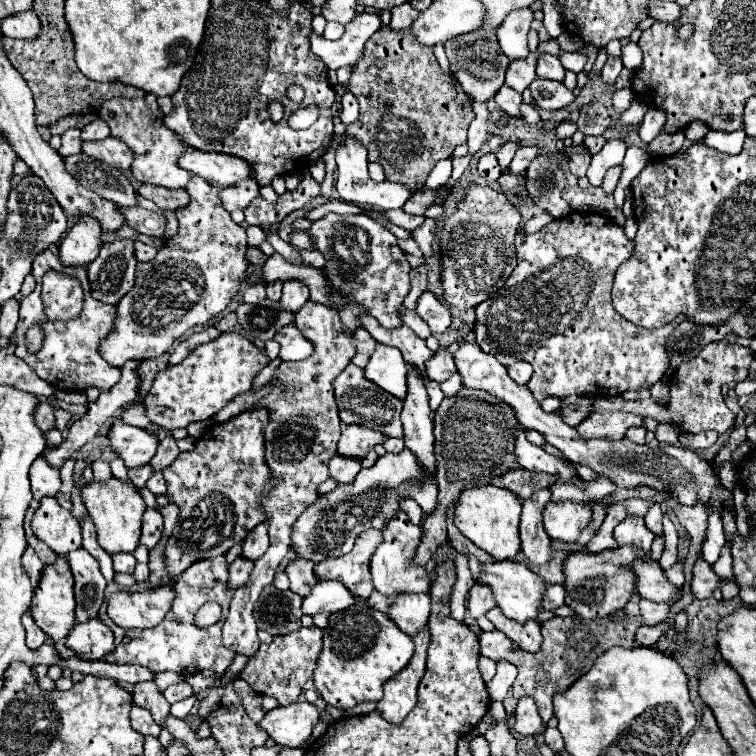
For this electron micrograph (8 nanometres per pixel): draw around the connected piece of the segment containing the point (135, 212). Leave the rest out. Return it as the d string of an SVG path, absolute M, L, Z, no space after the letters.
M121 206L119 210L123 212L125 222L129 224L129 228L133 228L135 232L163 238L163 230L165 230L163 212L149 212L149 210L143 210L139 206L135 206L135 208L123 208Z

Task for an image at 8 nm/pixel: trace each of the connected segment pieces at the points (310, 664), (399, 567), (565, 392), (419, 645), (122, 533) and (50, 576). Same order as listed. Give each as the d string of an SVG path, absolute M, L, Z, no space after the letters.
M317 626L311 628L299 628L297 632L291 632L287 636L275 636L271 644L259 648L259 652L247 662L247 666L241 672L241 678L261 696L273 696L281 706L287 706L291 702L297 702L299 694L303 692L305 682L313 676L317 658L323 648L323 630Z
M397 512L389 524L383 528L383 542L371 556L371 576L375 590L385 596L397 596L403 592L429 592L431 580L425 570L425 566L411 566L411 558L415 554L415 548L419 546L419 540L423 536L423 530L415 524L411 524L405 516L405 512Z
M573 212L565 218L559 218L559 220L553 220L545 230L537 232L537 234L517 234L515 236L515 248L517 248L517 268L513 270L513 274L509 276L509 280L505 282L505 286L495 294L491 296L489 300L481 302L475 312L475 338L477 338L477 344L483 352L487 354L493 354L501 364L509 366L511 364L511 358L515 360L527 360L531 366L533 366L533 376L527 384L527 388L531 390L531 394L535 396L535 400L543 400L547 396L557 396L557 398L565 398L565 396L571 396L571 394L577 394L577 396L589 396L589 398L599 398L599 396L619 396L623 394L625 390L641 390L641 388L651 388L655 382L659 382L669 366L669 354L667 354L667 336L671 334L673 326L663 326L663 330L647 330L647 328L639 328L635 324L631 324L629 320L623 320L623 316L619 316L615 312L615 308L611 306L611 286L613 286L613 276L615 276L615 270L619 268L621 262L625 262L631 252L633 252L633 242L627 240L627 236L623 234L623 228L617 226L609 216L603 216L603 214L595 214L595 212Z
M421 628L419 634L413 636L413 642L415 642L413 658L399 674L395 674L391 680L385 682L385 696L377 702L377 710L391 724L401 724L403 718L417 704L417 686L425 674L425 658L429 646L427 628Z
M111 478L105 484L91 482L83 488L81 500L87 508L87 514L91 516L93 524L95 524L99 546L105 552L109 552L109 554L135 552L135 548L139 546L139 536L141 536L141 516L143 516L147 506L145 506L141 494L137 492L137 488L131 482L123 484L115 478Z
M59 556L53 564L45 566L43 570L43 576L41 576L41 582L33 594L33 604L31 604L31 614L37 622L37 626L53 638L55 642L55 648L57 652L67 658L67 656L73 656L71 650L67 650L65 646L65 640L67 640L68 631L75 624L75 606L76 600L74 595L74 578L71 572L71 568L67 568L67 558L65 556Z

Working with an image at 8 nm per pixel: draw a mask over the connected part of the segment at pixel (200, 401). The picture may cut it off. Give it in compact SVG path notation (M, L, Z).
M229 332L217 340L195 348L181 364L167 366L159 372L149 394L141 400L151 424L171 432L175 428L187 428L191 422L203 422L215 416L235 396L251 390L251 382L259 370L267 366L265 350L255 348L247 338Z

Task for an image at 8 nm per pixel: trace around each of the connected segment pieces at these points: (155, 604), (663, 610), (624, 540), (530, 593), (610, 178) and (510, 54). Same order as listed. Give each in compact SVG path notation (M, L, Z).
M161 586L147 592L113 592L107 600L109 618L121 628L157 626L171 610L171 588Z
M641 600L641 618L643 618L643 626L653 626L653 624L659 624L667 618L669 610L671 610L671 604L673 602L661 602L661 604L655 604L651 600Z
M625 518L617 528L615 528L615 540L617 546L633 546L633 548L643 548L643 552L651 550L653 544L653 532L645 528L643 518Z
M501 560L501 562L483 564L481 576L477 578L477 582L491 588L491 592L495 596L495 604L501 608L501 612L507 618L517 620L517 622L535 620L537 618L539 608L541 608L541 598L543 598L545 582L537 574L527 570L523 564L517 564L513 560Z
M615 166L615 168L607 170L601 188L603 188L607 194L613 194L613 190L615 190L615 186L617 186L617 182L619 182L619 176L621 176L621 166Z
M521 8L521 10L509 12L509 16L505 16L503 24L499 24L499 28L497 28L499 44L509 60L529 56L527 32L529 32L531 22L533 22L533 10Z

